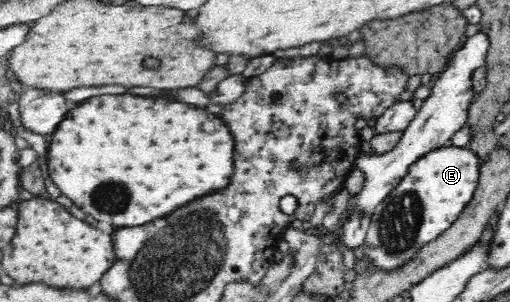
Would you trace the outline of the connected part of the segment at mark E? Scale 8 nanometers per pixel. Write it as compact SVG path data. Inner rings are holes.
M451 145L431 150L412 162L390 196L373 210L363 244L365 258L388 274L410 263L421 248L443 235L473 200L481 165L474 149Z

